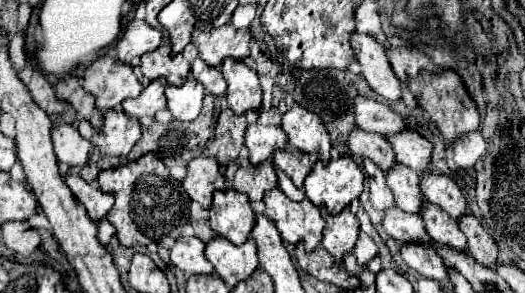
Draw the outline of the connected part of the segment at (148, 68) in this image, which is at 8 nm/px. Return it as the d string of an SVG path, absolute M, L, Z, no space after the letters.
M164 42L154 52L140 58L140 68L148 80L166 78L170 86L182 86L190 74L190 62L184 54L172 56L172 44Z

